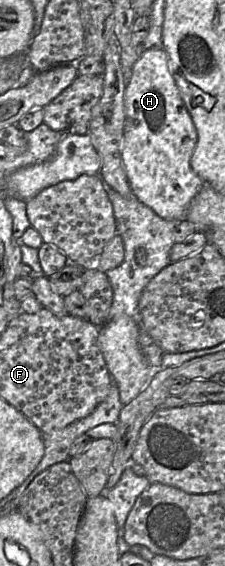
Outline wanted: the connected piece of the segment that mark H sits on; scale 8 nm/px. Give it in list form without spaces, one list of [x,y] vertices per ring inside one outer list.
[[[142,44],[142,54],[134,64],[125,90],[122,158],[135,197],[164,219],[185,219],[191,201],[203,187],[204,181],[191,168],[191,157],[196,143],[197,130],[171,75],[167,52],[162,46],[143,49]]]

